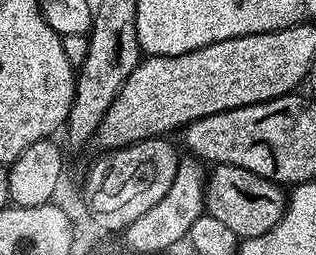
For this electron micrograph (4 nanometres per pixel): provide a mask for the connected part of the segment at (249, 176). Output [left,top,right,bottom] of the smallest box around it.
[203,165,288,238]

